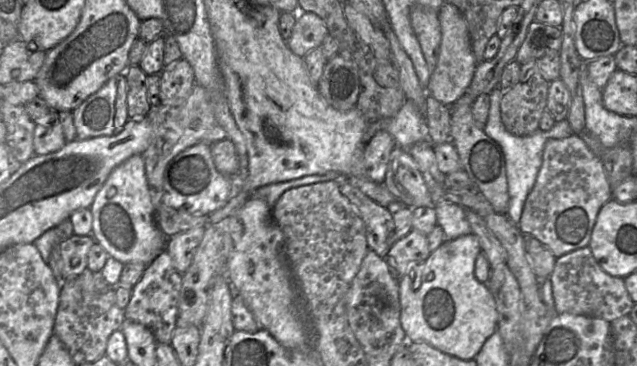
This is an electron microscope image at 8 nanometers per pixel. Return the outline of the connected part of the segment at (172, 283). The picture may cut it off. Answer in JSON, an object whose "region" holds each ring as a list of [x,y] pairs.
{"region":[[[165,250],[161,251],[147,265],[140,280],[132,287],[132,295],[125,308],[125,320],[146,326],[158,343],[171,344],[172,334],[177,326],[181,282],[182,274],[175,269],[170,255]]]}

